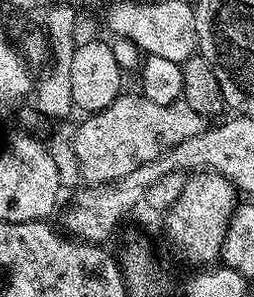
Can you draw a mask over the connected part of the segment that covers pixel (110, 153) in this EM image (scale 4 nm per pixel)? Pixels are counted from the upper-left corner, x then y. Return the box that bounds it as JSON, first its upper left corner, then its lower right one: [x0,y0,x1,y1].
[72,92,206,186]

